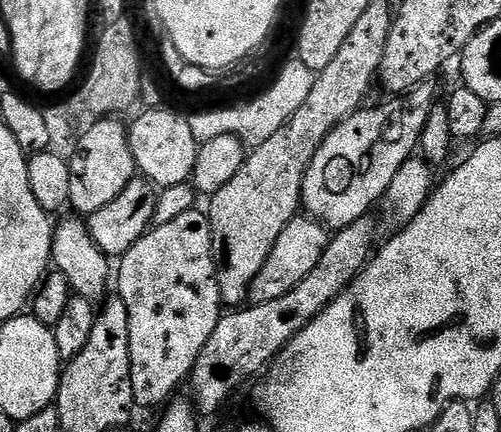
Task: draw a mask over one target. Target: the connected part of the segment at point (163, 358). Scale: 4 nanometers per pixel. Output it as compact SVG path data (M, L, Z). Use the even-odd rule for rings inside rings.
M195 209L180 213L180 217L176 217L176 221L168 221L168 225L151 226L140 241L136 241L136 245L121 256L119 263L122 264L116 267L116 295L128 309L134 401L139 408L161 408L177 392L174 390L189 380L204 345L208 345L208 337L212 337L212 329L216 329L218 320L224 314L214 268L209 214L205 210Z

